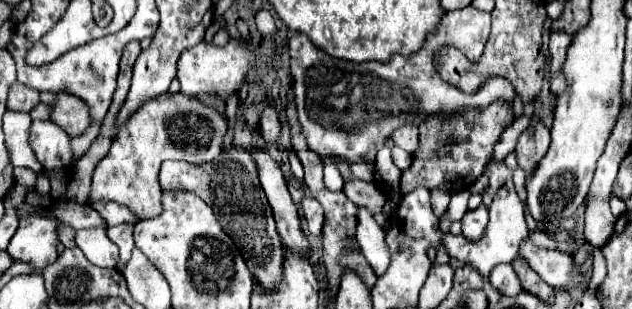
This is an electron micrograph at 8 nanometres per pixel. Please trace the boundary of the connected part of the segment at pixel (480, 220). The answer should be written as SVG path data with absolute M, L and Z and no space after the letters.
M484 203L474 209L474 211L468 211L462 219L462 235L470 241L478 241L482 235L484 235L484 229L486 229L486 223L488 223L488 207L484 207Z

